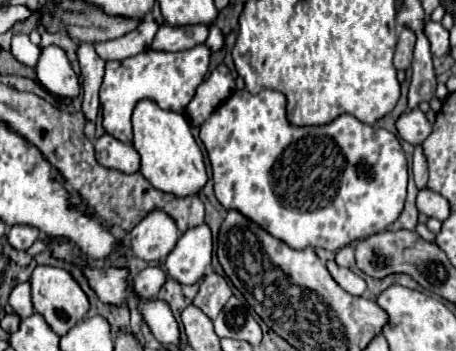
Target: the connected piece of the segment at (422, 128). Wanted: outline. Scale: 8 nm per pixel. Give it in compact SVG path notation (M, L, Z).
M412 109L412 111L406 111L398 117L396 129L404 141L408 141L412 145L420 145L430 135L432 125L426 121L426 117L420 109Z

